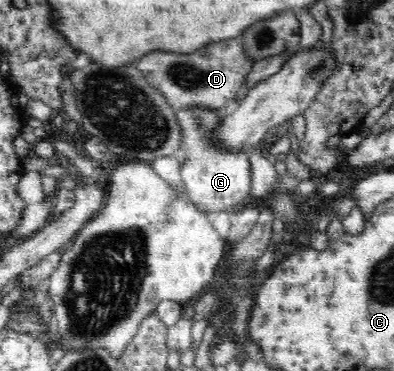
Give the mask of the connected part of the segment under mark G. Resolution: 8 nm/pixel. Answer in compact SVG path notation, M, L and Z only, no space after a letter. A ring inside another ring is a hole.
M179 110L176 111L177 122L182 132L182 147L189 155L189 161L181 166L181 178L184 183L186 199L194 209L201 213L229 211L239 205L239 202L250 193L251 165L247 150L240 153L226 153L218 149L211 140L211 131L219 123L224 112L209 110Z

